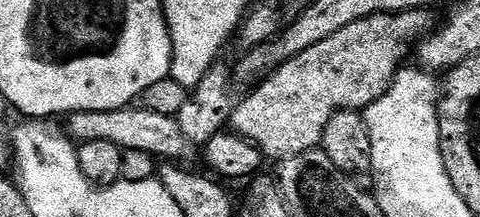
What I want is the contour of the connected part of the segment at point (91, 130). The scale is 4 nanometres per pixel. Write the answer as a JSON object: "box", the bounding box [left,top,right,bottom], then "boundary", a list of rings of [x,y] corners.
{"box":[66,104,190,160],"boundary":[[[129,104],[122,107],[121,110],[69,114],[66,122],[68,122],[68,126],[66,125],[67,133],[77,143],[89,142],[90,140],[110,140],[112,144],[121,146],[125,152],[129,150],[150,152],[160,160],[176,160],[172,158],[182,157],[187,152],[188,146],[190,147],[184,129],[180,127],[173,115],[150,112],[139,104]]]}

